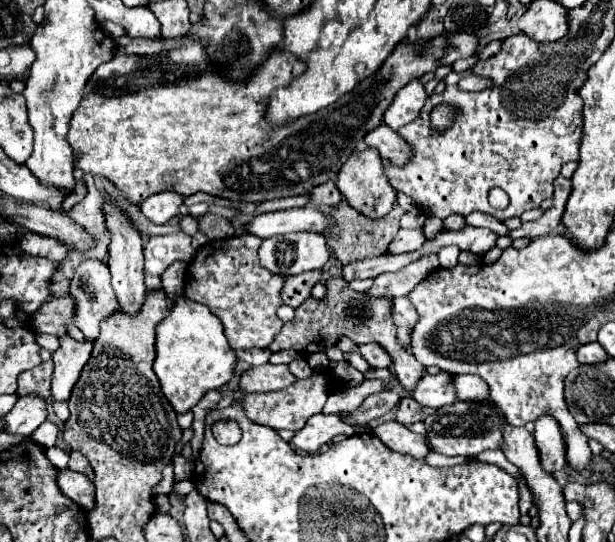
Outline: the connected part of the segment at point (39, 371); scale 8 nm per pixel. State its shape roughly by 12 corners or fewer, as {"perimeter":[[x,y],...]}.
{"perimeter":[[43,362],[17,378],[17,394],[49,398],[53,362]]}

